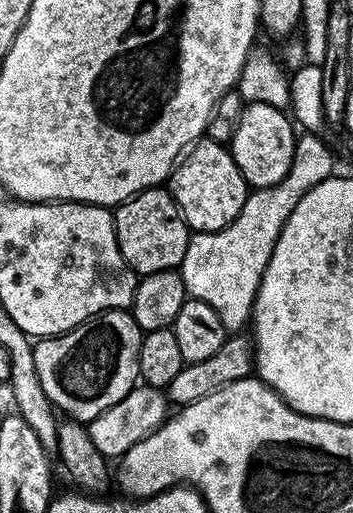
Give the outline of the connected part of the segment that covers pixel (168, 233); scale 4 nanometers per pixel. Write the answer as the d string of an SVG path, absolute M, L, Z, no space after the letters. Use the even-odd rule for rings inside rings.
M167 188L144 189L120 202L115 206L114 220L118 247L128 266L135 269L137 274L179 270L186 253L190 230Z

